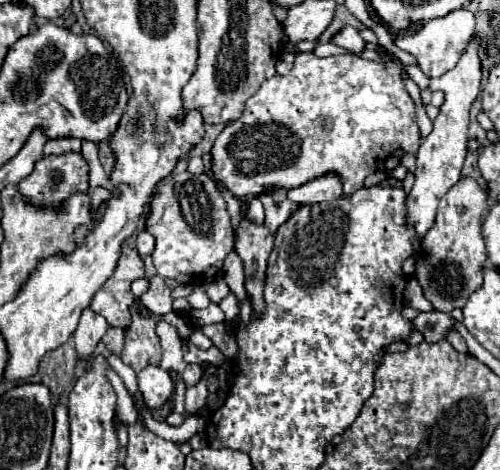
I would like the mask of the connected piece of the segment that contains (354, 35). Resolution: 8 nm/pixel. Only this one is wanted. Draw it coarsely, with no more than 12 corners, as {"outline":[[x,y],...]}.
{"outline":[[343,30],[333,38],[333,44],[351,54],[361,54],[367,42],[359,30]]}

